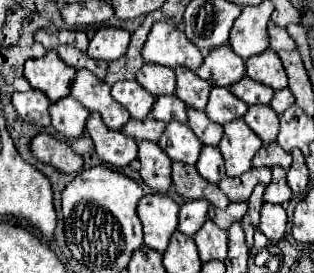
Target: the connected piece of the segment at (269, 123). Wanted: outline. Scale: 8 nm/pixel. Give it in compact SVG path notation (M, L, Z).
M251 106L243 120L261 138L263 144L275 142L279 134L279 116L273 114L271 106Z

